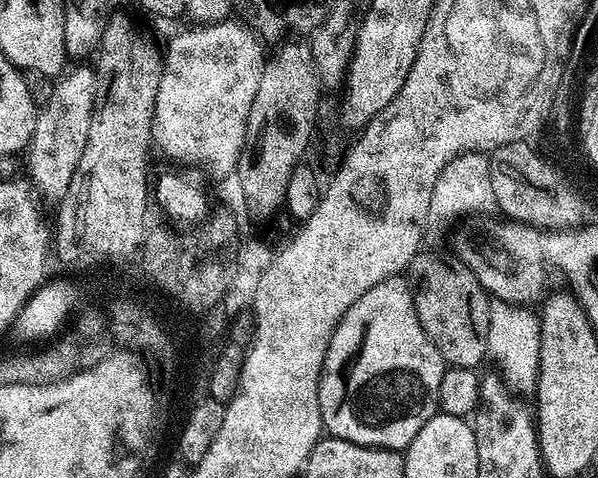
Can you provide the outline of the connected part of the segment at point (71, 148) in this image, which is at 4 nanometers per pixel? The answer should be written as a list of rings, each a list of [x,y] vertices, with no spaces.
[[[92,67],[77,68],[66,71],[56,81],[53,93],[40,105],[35,122],[33,136],[29,139],[27,155],[29,155],[29,176],[33,179],[36,195],[46,200],[50,206],[60,204],[63,194],[67,194],[67,186],[71,186],[71,178],[75,178],[75,166],[79,166],[79,158],[83,158],[83,146],[87,146],[87,130],[91,126],[93,106],[97,94],[97,74]]]

